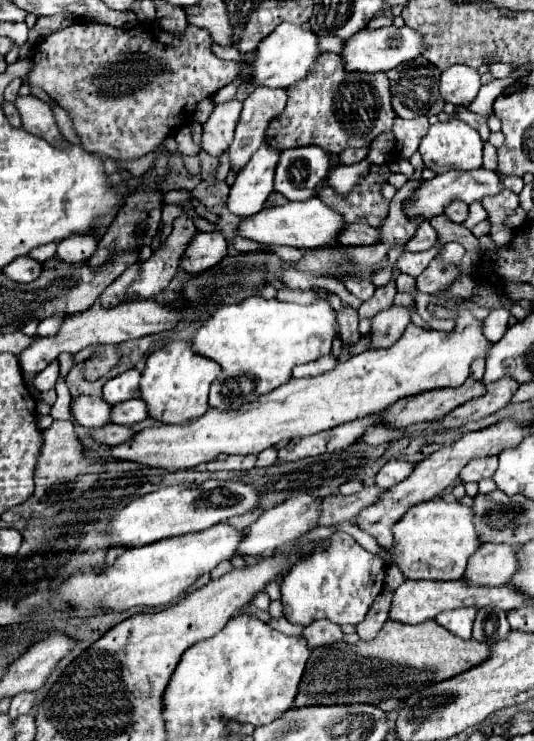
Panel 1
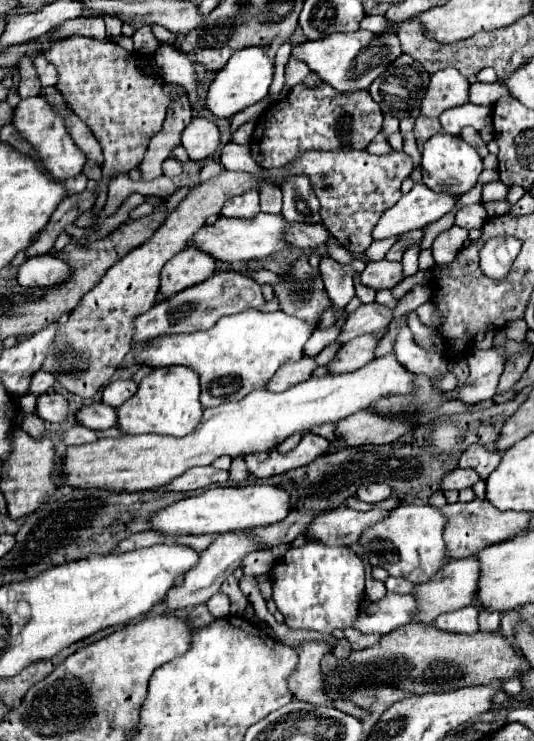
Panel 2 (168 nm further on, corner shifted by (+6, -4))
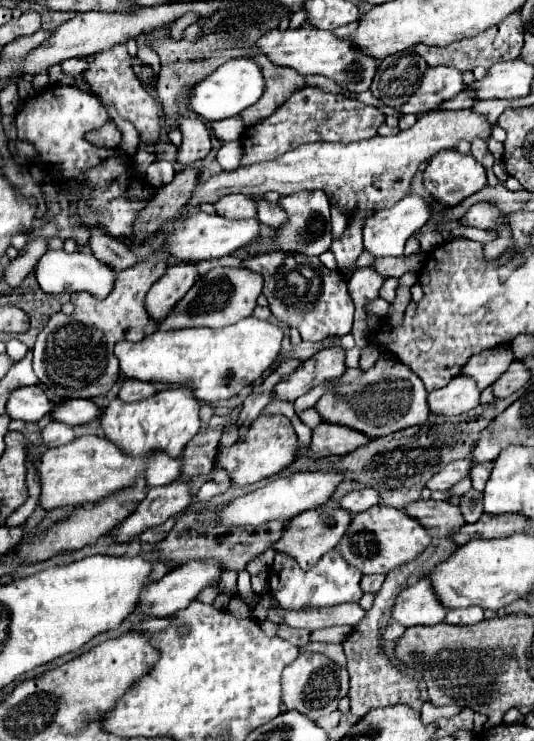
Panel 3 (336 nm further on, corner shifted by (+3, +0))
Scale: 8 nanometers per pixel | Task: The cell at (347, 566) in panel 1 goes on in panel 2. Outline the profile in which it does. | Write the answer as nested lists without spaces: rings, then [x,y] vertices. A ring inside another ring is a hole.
[[[311,540],[299,548],[289,548],[271,570],[273,600],[291,630],[317,630],[331,634],[335,628],[349,628],[357,616],[365,592],[365,572],[361,560],[347,546],[329,546]]]

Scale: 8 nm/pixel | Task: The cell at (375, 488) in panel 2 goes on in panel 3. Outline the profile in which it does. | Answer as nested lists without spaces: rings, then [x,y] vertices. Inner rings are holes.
[[[364,488],[364,490],[356,490],[356,492],[342,496],[338,502],[338,508],[344,508],[350,514],[358,514],[358,512],[366,512],[368,508],[376,506],[378,502],[380,502],[378,492],[374,492],[372,488]]]

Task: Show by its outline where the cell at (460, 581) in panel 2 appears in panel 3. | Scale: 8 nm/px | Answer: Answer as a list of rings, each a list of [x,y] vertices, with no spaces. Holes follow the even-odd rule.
[[[422,578],[410,588],[404,588],[402,594],[398,594],[396,604],[392,608],[392,618],[400,622],[402,626],[418,626],[418,624],[438,624],[444,622],[446,608],[438,602],[436,594],[432,592],[430,580]]]

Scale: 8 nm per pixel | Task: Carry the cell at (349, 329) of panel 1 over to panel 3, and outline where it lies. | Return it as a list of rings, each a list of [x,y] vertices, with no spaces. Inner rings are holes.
[[[350,220],[348,228],[344,230],[344,234],[340,238],[336,238],[332,242],[332,252],[336,256],[336,262],[338,262],[338,268],[344,276],[350,276],[350,270],[348,266],[352,266],[356,262],[356,258],[362,254],[362,224],[364,220]]]

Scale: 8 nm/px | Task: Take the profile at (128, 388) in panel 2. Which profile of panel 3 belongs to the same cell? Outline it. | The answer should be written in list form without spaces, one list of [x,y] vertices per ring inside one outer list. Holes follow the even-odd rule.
[[[124,380],[118,398],[124,400],[124,402],[138,402],[138,400],[146,400],[146,398],[150,398],[150,396],[154,396],[154,394],[156,394],[156,388],[154,388],[154,384],[150,384],[150,382]]]

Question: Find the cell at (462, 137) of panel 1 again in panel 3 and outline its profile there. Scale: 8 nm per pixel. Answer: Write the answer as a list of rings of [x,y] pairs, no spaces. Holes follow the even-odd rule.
[[[438,152],[424,170],[426,192],[444,208],[458,206],[486,186],[486,170],[468,154]]]

